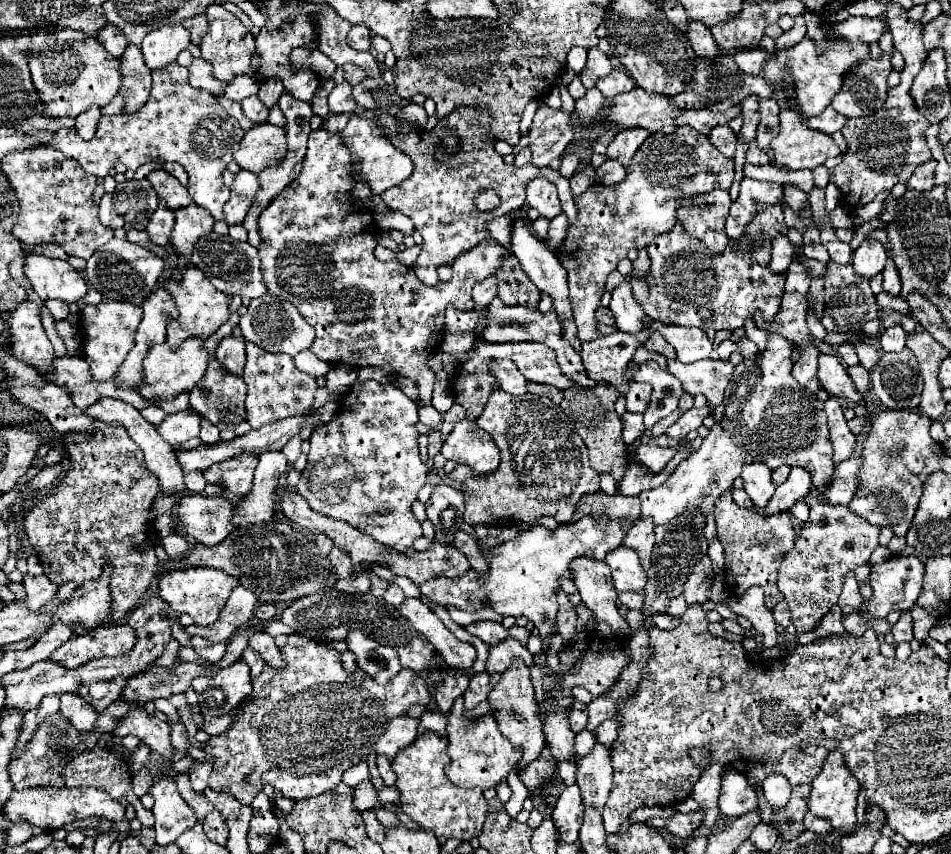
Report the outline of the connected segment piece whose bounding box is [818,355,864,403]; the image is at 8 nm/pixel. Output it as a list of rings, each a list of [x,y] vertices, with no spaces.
[[[834,355],[818,357],[818,379],[820,379],[820,387],[826,389],[832,397],[846,399],[850,403],[864,401],[864,397],[856,391],[846,367]]]

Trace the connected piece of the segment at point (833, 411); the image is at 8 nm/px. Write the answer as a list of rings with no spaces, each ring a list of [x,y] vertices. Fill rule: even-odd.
[[[826,401],[826,415],[828,415],[828,429],[834,445],[834,463],[842,463],[848,459],[856,449],[856,435],[848,429],[842,407],[838,401]]]

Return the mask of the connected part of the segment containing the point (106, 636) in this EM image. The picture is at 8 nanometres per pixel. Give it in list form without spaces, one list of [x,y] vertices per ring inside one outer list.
[[[112,625],[90,631],[82,637],[72,637],[48,659],[68,669],[76,669],[96,657],[120,657],[136,645],[136,629],[130,625]]]

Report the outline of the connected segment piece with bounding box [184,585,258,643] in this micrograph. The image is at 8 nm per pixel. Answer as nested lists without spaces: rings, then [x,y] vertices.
[[[238,585],[230,593],[230,597],[228,597],[224,609],[220,611],[220,617],[216,619],[216,623],[208,625],[208,627],[192,625],[192,627],[186,627],[184,631],[188,635],[204,637],[212,643],[226,641],[232,637],[232,633],[236,633],[238,629],[242,629],[250,621],[256,603],[258,603],[258,597],[252,591],[248,591],[244,585]]]

